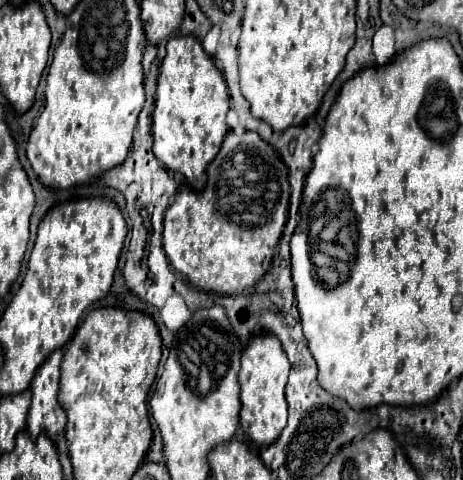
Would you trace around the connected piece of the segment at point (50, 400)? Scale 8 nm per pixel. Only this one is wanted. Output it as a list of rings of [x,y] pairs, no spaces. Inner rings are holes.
[[[54,350],[44,362],[44,366],[38,368],[32,380],[32,404],[26,420],[26,430],[32,438],[38,438],[40,434],[52,438],[66,428],[66,414],[58,402],[60,364],[62,350]]]

